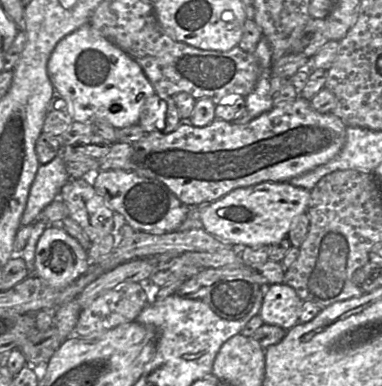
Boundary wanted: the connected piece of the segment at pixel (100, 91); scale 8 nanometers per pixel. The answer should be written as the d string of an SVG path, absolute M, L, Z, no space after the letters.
M85 23L54 48L47 65L56 95L68 101L74 121L102 120L116 129L139 122L141 110L156 91L140 65Z

